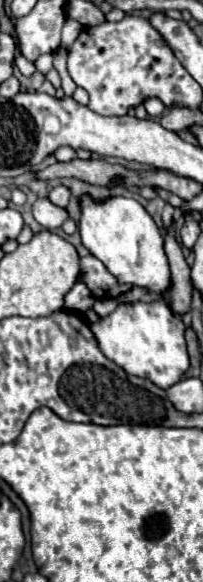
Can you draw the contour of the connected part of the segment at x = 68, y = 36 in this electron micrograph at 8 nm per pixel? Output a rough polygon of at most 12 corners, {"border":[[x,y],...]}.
{"border":[[67,19],[63,25],[61,47],[71,49],[83,25],[75,19]]}

